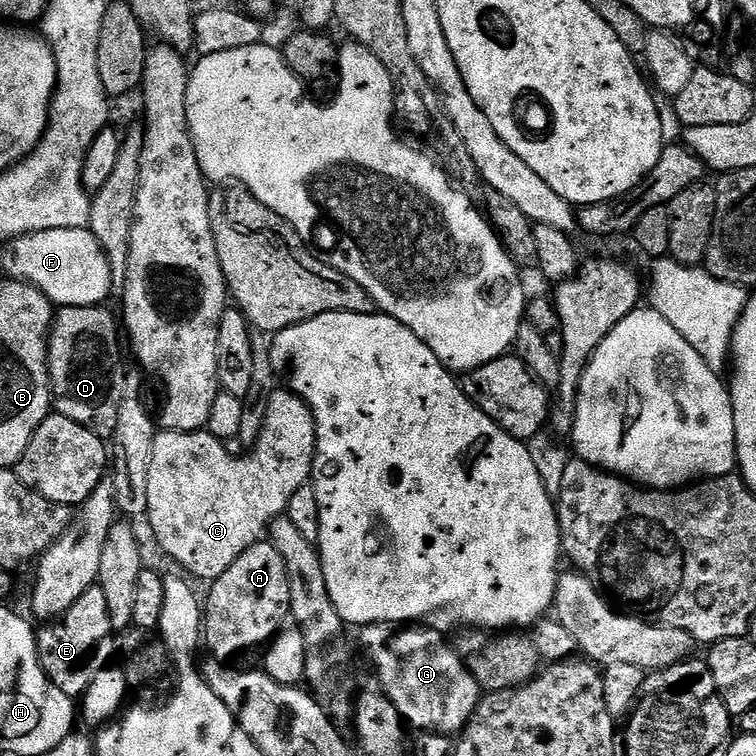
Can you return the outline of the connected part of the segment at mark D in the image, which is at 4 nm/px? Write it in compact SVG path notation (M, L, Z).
M107 307L60 308L55 313L48 341L48 375L54 397L54 408L59 415L70 418L89 428L96 436L108 438L113 435L118 422L118 389L121 377L117 371L118 356L112 353L116 348L118 320L107 312Z

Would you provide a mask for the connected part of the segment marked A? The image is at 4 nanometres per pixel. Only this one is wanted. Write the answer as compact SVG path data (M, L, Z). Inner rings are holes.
M270 542L251 544L235 562L216 580L211 581L208 601L202 604L202 644L212 651L211 655L221 662L232 662L235 656L251 648L267 645L279 631L280 623L288 608L288 571L282 556Z

